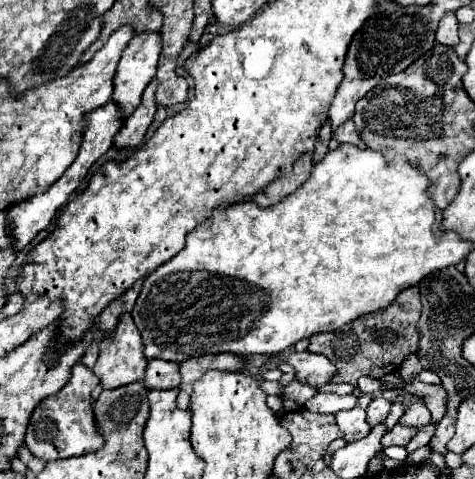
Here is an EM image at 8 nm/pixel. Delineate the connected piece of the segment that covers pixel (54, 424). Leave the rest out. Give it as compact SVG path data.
M76 363L72 369L70 381L56 393L38 403L38 407L30 415L28 431L24 445L32 451L34 457L40 457L42 461L56 461L66 459L74 455L92 453L102 447L102 437L96 431L94 425L94 413L92 413L92 389L98 385L98 377L82 363Z

